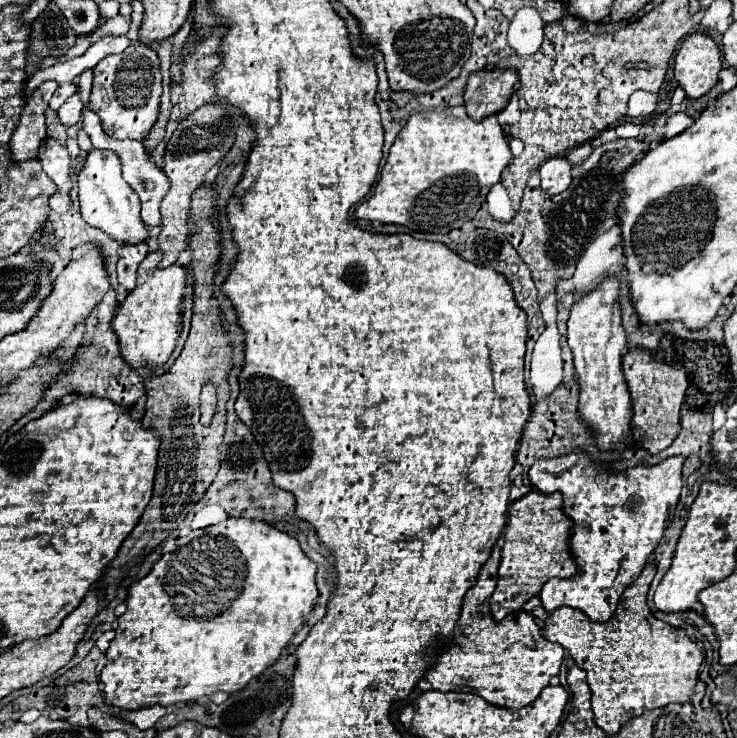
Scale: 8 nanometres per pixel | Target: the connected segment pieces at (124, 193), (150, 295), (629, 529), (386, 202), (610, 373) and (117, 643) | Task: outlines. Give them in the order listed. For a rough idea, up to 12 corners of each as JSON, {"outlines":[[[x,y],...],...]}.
{"outlines":[[[92,148],[78,174],[80,212],[122,244],[150,232],[110,150]],[[186,266],[138,268],[112,328],[132,368],[162,366],[182,332]],[[586,452],[540,458],[578,572],[546,612],[612,618],[674,518],[680,456],[608,472]],[[412,114],[358,220],[448,234],[510,160],[496,116]],[[620,282],[572,304],[568,346],[580,416],[600,450],[624,450]],[[268,522],[178,538],[100,672],[120,710],[242,690],[318,598]]]}

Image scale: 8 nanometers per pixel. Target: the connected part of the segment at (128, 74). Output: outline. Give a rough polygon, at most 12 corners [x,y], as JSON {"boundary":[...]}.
{"boundary":[[130,44],[94,68],[90,104],[112,138],[160,112],[158,54]]}

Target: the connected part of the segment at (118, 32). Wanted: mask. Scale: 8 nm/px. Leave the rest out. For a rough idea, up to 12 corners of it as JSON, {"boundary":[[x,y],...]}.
{"boundary":[[118,14],[100,26],[90,38],[122,36],[130,28],[130,18]]}

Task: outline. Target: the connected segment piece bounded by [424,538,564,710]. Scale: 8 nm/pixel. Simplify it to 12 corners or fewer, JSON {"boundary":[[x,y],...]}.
{"boundary":[[502,538],[424,678],[494,706],[532,704],[564,648],[524,610],[494,620]]}

